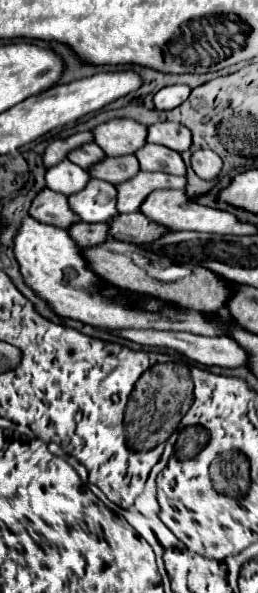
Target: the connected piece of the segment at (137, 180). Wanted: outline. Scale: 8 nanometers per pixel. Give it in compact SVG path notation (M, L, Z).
M140 171L130 181L116 185L116 189L118 189L118 211L120 213L138 213L142 211L142 201L146 201L146 197L152 191L186 189L186 177Z

